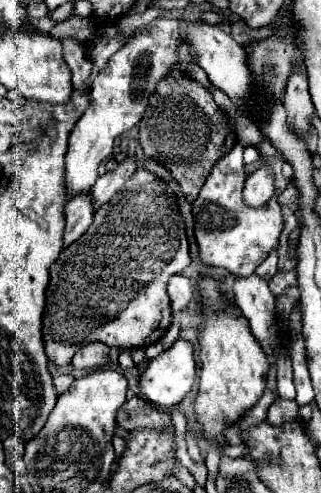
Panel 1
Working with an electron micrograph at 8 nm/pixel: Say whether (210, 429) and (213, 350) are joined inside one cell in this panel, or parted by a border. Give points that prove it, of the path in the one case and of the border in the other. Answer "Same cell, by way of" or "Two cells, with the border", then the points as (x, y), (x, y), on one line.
Same cell, by way of (213, 412)

